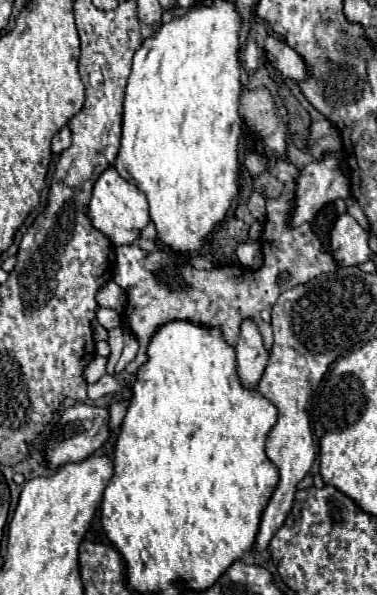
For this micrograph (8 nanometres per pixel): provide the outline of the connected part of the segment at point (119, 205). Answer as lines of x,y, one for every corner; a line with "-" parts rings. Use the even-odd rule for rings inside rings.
110,166
106,172
102,172
102,176
96,180
92,200
88,206
88,216
90,216
92,226
96,230
100,230
114,246
132,244
150,222
146,196
134,184
122,180
114,166

